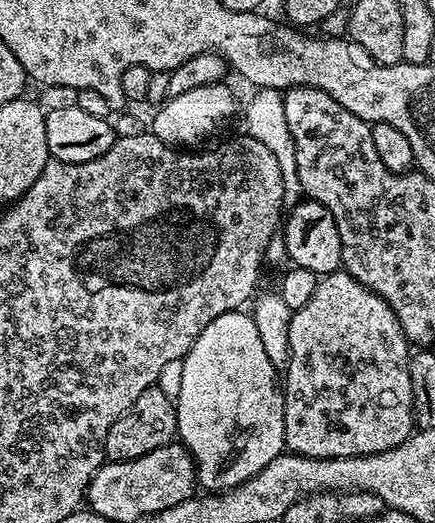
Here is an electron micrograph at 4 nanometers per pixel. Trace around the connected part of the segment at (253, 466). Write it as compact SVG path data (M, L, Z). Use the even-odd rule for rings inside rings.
M236 310L221 314L221 318L213 318L213 322L209 322L209 326L205 326L205 330L201 330L201 334L195 339L193 346L187 351L187 355L183 357L181 367L183 369L179 372L179 396L177 395L175 400L177 436L183 447L191 453L195 460L195 474L200 489L206 490L211 494L230 492L238 484L244 484L249 478L253 478L253 474L265 470L265 466L269 466L269 462L273 462L273 458L284 455L285 418L283 417L281 380L280 377L275 377L278 376L277 369L272 362L269 362L269 357L265 354L264 344L261 343L260 335L257 334L257 326L254 325L254 318L251 314L243 310Z

